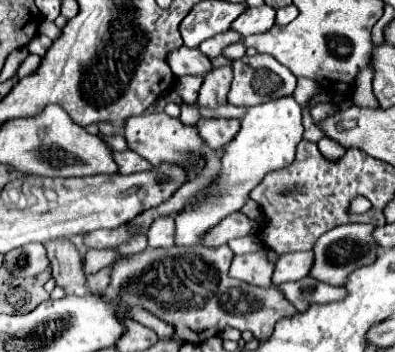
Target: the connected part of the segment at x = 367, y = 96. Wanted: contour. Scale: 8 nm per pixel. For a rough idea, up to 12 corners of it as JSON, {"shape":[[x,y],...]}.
{"shape":[[368,64],[356,77],[353,101],[360,107],[378,108],[373,94],[374,70]]}

